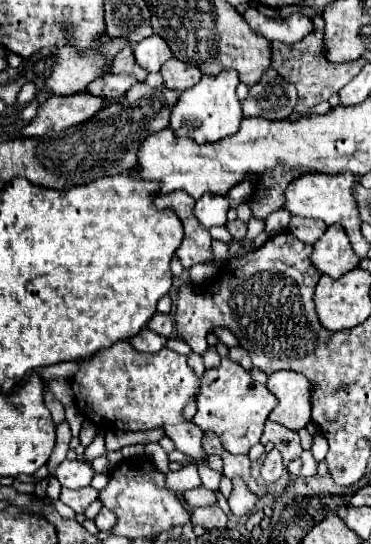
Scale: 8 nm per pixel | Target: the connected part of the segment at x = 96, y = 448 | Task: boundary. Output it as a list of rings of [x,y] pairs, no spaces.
[[[96,430],[96,438],[94,438],[94,442],[84,450],[84,456],[86,456],[86,460],[90,462],[90,460],[94,460],[96,456],[100,456],[100,454],[106,454],[106,446],[104,446],[104,436],[106,436],[106,430]]]

